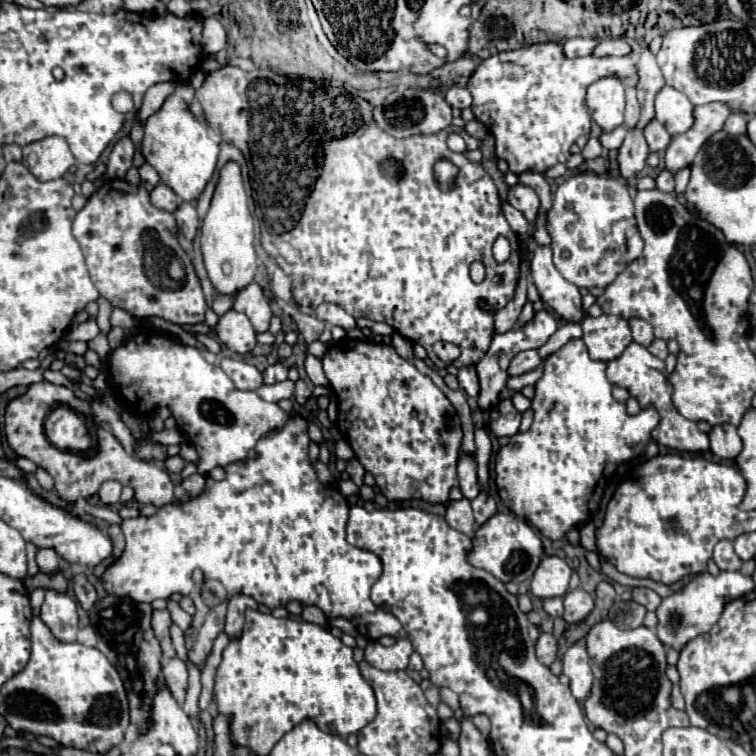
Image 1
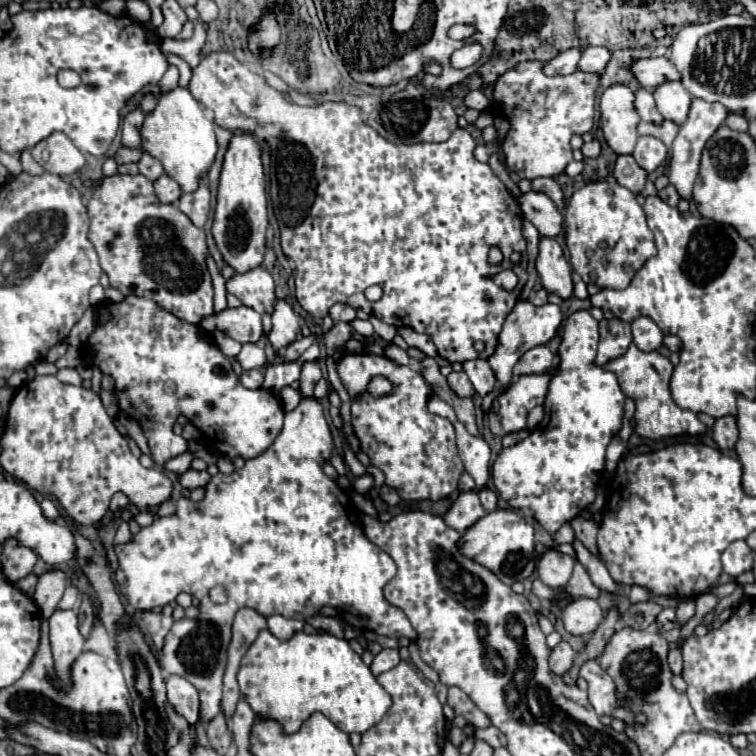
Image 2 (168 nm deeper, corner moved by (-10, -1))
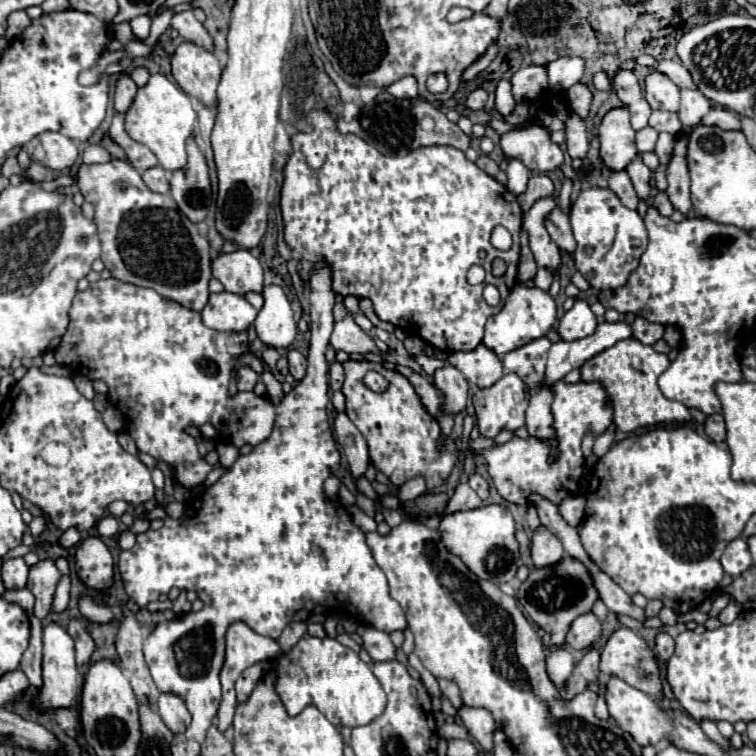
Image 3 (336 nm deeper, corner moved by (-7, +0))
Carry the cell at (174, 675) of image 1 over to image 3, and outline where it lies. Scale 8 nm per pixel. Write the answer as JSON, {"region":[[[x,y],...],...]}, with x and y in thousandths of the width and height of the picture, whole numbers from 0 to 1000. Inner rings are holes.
{"region":[[[212,918],[209,944],[217,952],[217,958],[228,966],[228,971],[243,968],[251,958],[251,944],[249,944],[241,923],[235,923],[230,918]]]}

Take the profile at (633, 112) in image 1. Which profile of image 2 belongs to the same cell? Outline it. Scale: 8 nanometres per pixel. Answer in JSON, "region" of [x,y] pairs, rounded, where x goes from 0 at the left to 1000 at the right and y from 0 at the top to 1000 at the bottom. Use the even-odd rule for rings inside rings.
{"region":[[[851,179],[843,187],[843,194],[837,200],[837,208],[843,210],[843,216],[853,226],[861,229],[861,226],[866,226],[882,210],[882,194],[880,194],[880,189],[874,184]]]}

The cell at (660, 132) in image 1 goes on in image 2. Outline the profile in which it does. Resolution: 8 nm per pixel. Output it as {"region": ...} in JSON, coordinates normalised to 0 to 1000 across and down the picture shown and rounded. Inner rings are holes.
{"region":[[[845,118],[840,123],[840,142],[845,147],[845,155],[848,160],[856,160],[856,163],[866,163],[866,165],[874,165],[877,163],[877,152],[872,152],[869,142],[866,142],[866,134],[864,134],[864,126],[858,120],[851,120]]]}

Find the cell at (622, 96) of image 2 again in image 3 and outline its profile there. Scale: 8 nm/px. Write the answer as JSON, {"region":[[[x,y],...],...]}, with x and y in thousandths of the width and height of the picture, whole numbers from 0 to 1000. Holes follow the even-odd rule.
{"region":[[[831,143],[807,146],[791,169],[791,183],[794,209],[810,228],[825,225],[831,214],[841,209],[841,188]]]}

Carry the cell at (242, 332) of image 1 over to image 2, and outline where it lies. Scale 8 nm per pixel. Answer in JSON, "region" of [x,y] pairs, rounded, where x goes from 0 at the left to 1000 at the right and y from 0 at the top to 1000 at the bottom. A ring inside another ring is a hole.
{"region":[[[300,406],[295,414],[282,417],[276,425],[279,435],[290,435],[316,454],[340,454],[348,443],[345,417],[332,406]]]}

